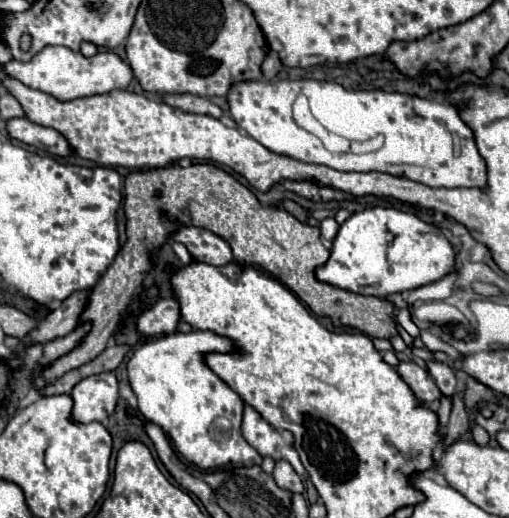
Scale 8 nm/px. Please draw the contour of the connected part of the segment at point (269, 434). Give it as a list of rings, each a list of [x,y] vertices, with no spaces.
[[[246,405],[246,409],[244,409],[242,435],[262,457],[272,457],[274,461],[284,459],[284,461],[288,461],[294,467],[294,471],[298,475],[306,473],[302,463],[300,463],[300,457],[298,457],[298,453],[294,449],[294,435],[290,431],[274,429],[250,405]]]

